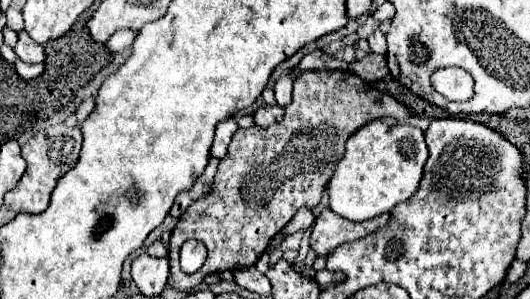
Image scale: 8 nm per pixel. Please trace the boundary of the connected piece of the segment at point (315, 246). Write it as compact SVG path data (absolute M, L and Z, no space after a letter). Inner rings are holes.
M324 209L320 213L320 217L314 221L312 235L310 235L310 249L318 257L326 257L336 247L350 243L350 241L358 241L358 239L374 233L376 229L386 225L388 217L390 215L384 213L376 219L364 221L364 223L352 223L352 221L340 217L340 215L334 215L330 209Z

